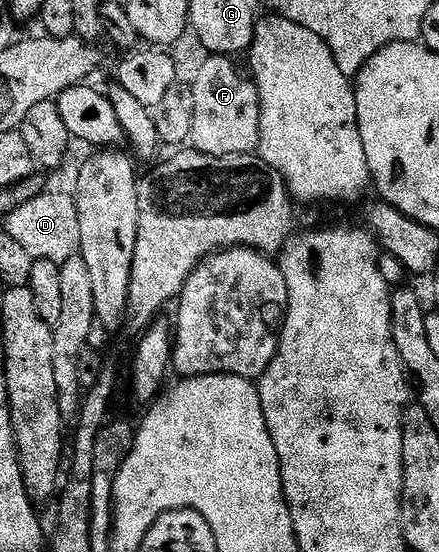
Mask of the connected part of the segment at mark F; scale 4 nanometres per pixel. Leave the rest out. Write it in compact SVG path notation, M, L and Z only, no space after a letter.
M208 56L191 79L194 92L194 128L191 149L210 156L251 154L260 145L260 97L255 81L236 71L231 57Z

